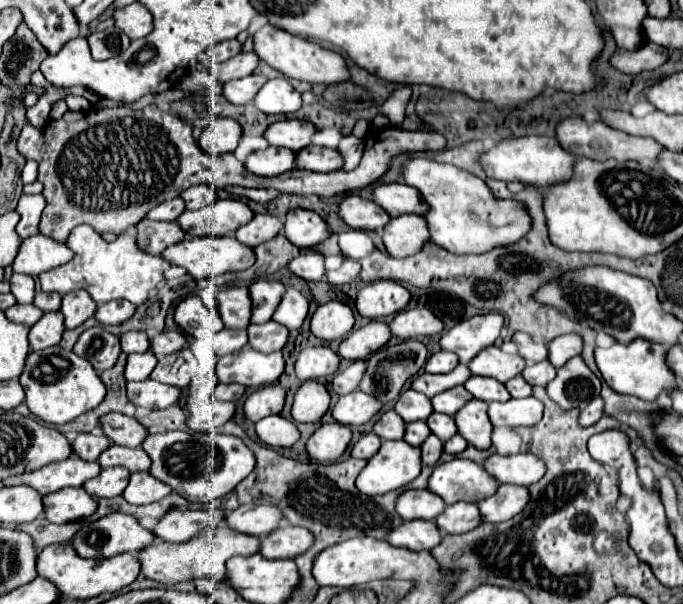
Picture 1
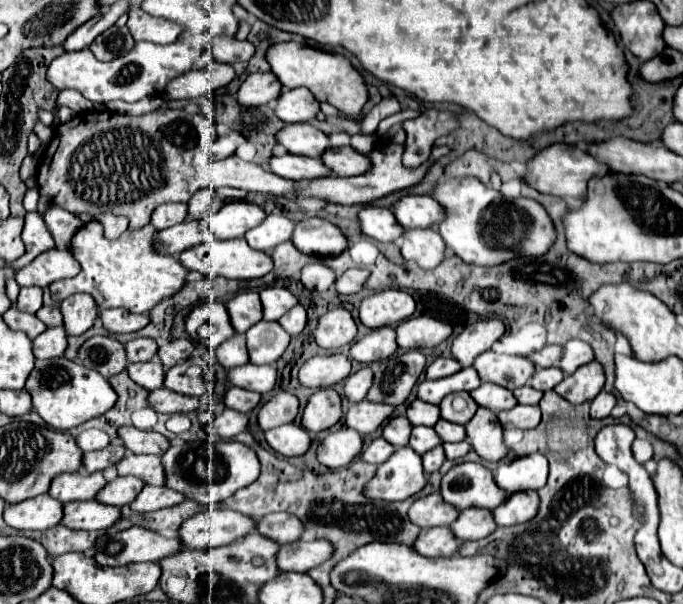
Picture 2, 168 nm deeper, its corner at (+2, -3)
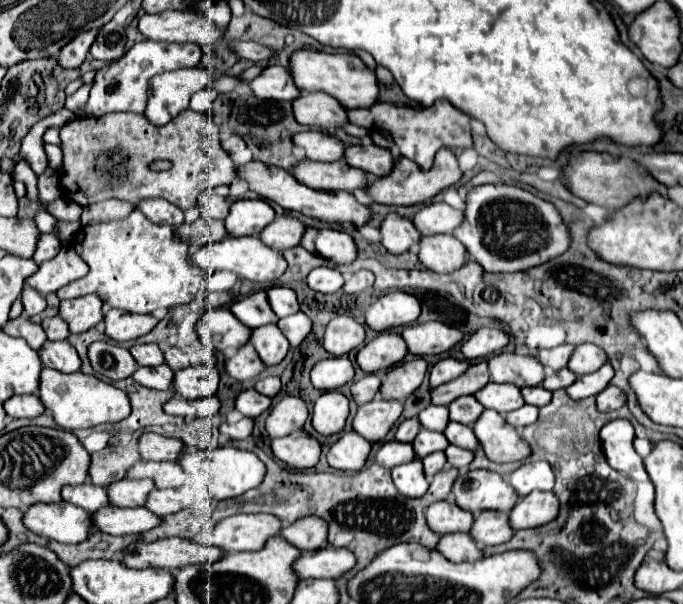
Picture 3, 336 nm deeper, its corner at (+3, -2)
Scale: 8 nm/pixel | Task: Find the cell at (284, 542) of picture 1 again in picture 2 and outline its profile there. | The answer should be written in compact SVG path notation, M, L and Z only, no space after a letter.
M295 541L293 545L281 545L277 555L277 565L281 571L307 573L333 557L335 549L329 541Z

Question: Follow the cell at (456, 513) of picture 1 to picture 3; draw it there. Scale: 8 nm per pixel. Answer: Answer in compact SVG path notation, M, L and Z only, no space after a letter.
M482 510L474 516L470 536L476 540L478 546L494 546L508 542L514 530L508 526L508 512L498 510Z

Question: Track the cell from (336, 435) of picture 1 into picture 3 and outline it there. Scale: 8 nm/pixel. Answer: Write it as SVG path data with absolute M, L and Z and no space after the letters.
M344 432L328 450L326 460L332 468L342 472L358 472L370 454L370 442L356 432Z

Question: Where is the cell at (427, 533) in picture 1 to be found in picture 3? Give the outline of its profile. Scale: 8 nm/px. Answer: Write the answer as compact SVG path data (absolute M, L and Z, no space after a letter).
M452 532L440 536L436 550L450 562L474 562L482 558L482 550L466 532Z

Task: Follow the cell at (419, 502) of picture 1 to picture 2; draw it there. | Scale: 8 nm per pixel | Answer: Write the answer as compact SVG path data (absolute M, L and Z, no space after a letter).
M431 493L427 497L421 497L409 509L409 519L421 529L449 527L457 517L459 511L453 505L445 503L441 493Z

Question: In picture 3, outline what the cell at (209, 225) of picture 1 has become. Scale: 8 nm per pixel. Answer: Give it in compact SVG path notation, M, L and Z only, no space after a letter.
M262 198L236 200L224 222L230 236L256 236L274 220L274 216L274 210Z

